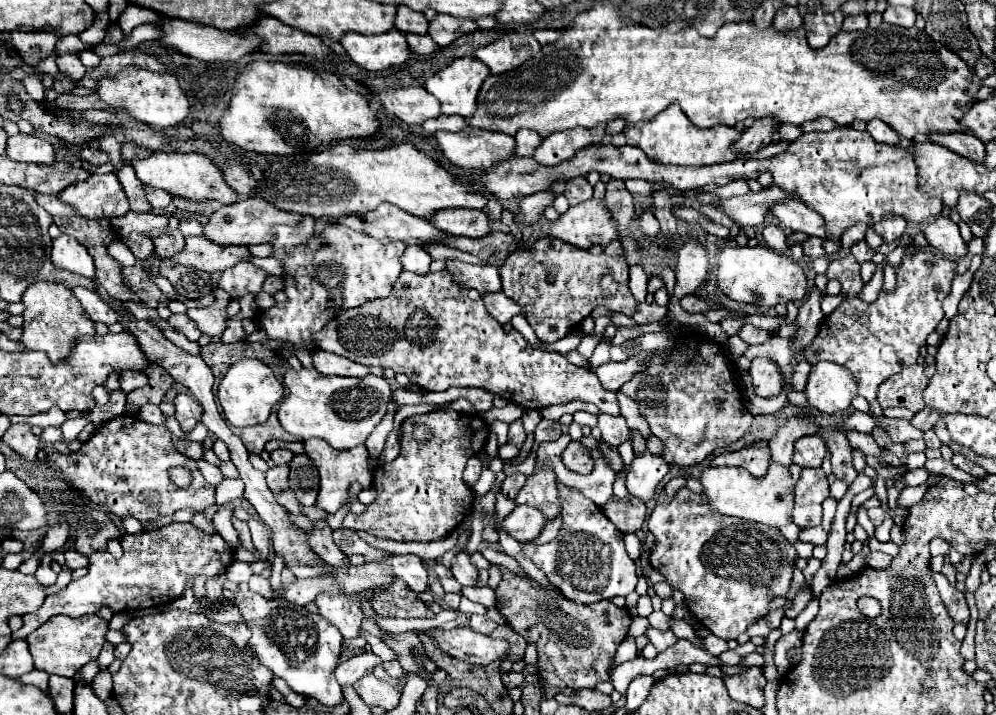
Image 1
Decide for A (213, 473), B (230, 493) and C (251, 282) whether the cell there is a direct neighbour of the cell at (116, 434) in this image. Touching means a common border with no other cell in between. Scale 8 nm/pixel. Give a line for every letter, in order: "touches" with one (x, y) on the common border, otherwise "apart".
A: touches (203, 475)
B: touches (214, 497)
C: apart

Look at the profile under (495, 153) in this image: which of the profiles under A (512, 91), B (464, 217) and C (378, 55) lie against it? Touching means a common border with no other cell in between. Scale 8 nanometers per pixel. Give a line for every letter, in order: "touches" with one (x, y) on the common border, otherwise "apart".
A: touches (492, 130)
B: apart
C: apart

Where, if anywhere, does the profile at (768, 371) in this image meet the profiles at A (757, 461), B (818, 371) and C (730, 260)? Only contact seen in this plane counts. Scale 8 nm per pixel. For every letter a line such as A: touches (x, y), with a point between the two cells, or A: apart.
A: apart
B: apart
C: apart

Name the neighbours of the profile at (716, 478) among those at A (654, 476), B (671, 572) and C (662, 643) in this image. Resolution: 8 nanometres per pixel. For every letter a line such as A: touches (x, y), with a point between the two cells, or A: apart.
A: apart
B: touches (736, 516)
C: apart

